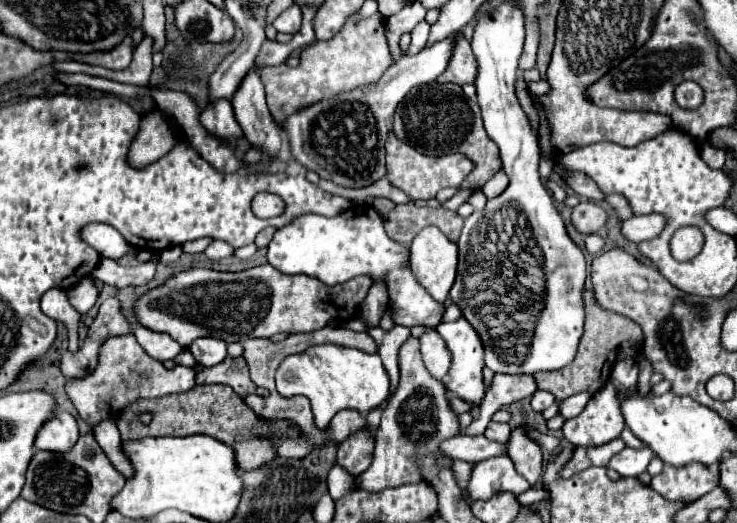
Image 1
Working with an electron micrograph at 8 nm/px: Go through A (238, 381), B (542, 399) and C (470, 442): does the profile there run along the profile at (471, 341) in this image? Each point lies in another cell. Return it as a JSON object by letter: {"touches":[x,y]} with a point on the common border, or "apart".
{"A":"apart","B":"apart","C":"apart"}

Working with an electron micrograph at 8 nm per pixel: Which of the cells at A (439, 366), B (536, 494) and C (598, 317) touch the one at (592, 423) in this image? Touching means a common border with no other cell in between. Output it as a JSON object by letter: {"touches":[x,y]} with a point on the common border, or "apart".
{"A":"apart","B":"apart","C":{"touches":[600,388]}}

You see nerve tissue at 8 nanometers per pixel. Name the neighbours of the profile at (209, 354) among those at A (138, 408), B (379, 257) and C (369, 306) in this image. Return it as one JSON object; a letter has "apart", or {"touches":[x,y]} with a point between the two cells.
{"A":"apart","B":"apart","C":"apart"}

